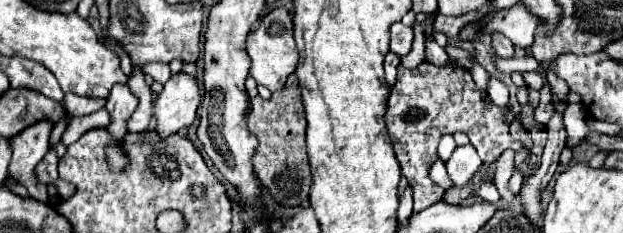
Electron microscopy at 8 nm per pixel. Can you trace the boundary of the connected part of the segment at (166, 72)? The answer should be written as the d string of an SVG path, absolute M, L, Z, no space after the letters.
M151 62L151 64L143 64L141 66L143 74L151 74L153 80L157 82L167 82L171 78L171 70L169 70L169 64L163 64L163 62Z

